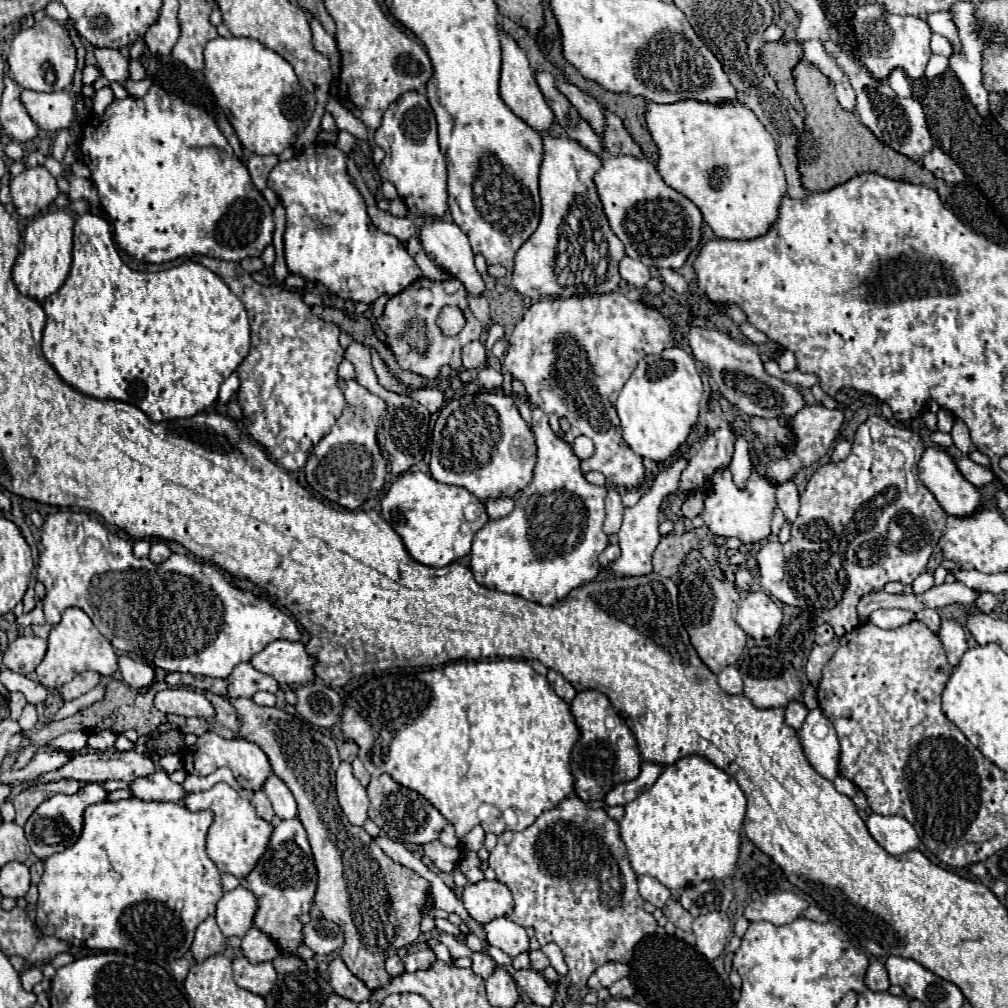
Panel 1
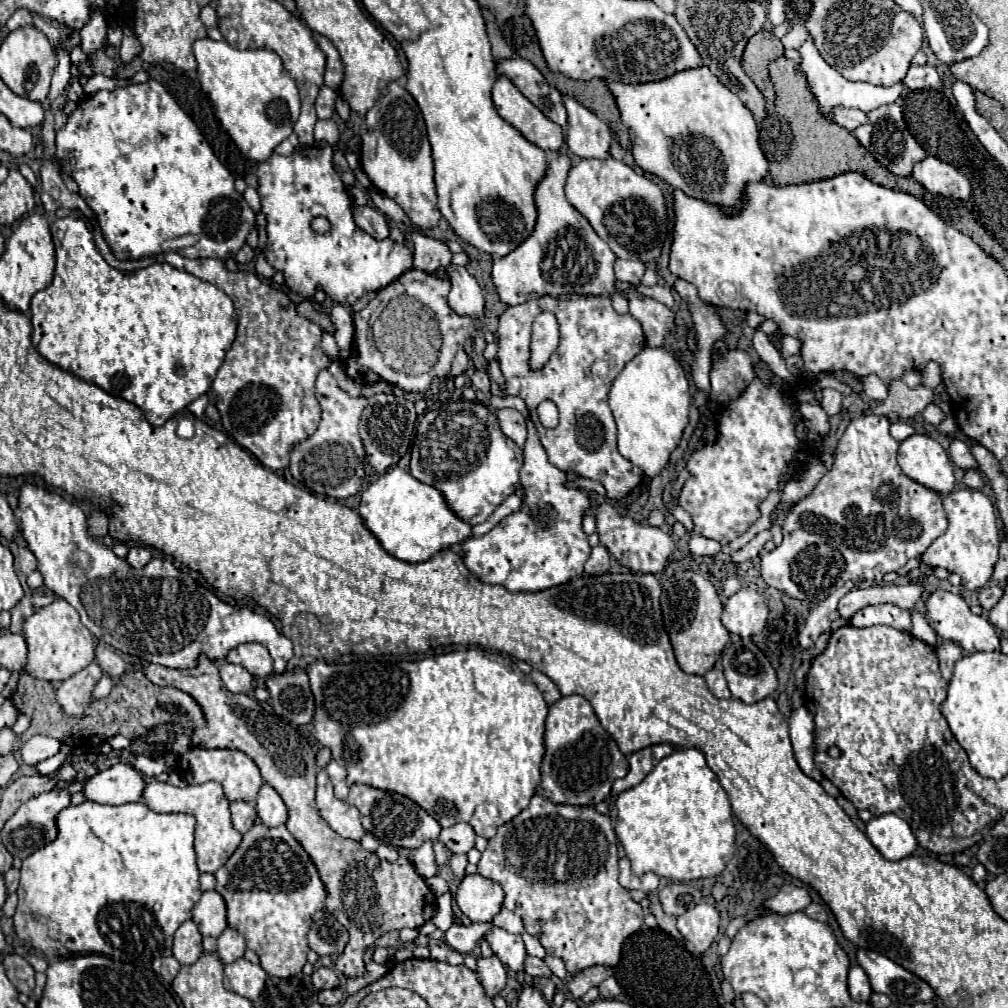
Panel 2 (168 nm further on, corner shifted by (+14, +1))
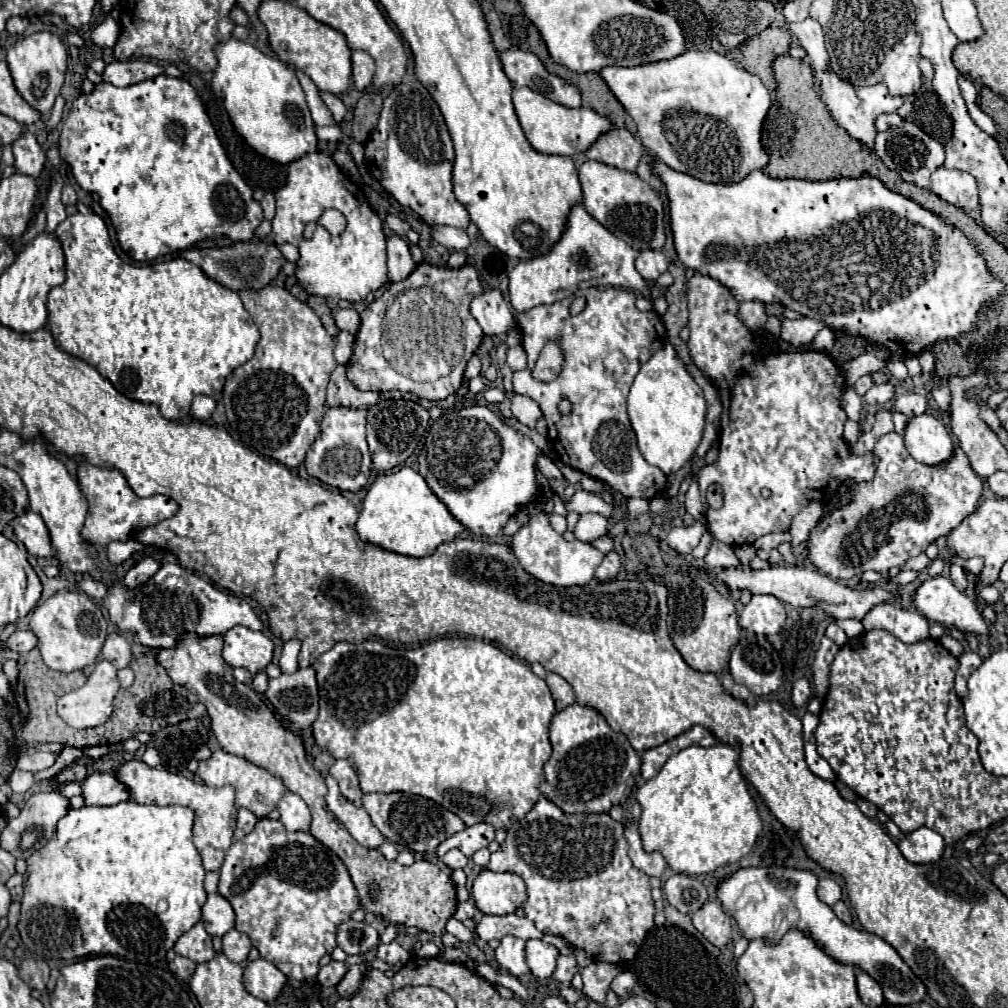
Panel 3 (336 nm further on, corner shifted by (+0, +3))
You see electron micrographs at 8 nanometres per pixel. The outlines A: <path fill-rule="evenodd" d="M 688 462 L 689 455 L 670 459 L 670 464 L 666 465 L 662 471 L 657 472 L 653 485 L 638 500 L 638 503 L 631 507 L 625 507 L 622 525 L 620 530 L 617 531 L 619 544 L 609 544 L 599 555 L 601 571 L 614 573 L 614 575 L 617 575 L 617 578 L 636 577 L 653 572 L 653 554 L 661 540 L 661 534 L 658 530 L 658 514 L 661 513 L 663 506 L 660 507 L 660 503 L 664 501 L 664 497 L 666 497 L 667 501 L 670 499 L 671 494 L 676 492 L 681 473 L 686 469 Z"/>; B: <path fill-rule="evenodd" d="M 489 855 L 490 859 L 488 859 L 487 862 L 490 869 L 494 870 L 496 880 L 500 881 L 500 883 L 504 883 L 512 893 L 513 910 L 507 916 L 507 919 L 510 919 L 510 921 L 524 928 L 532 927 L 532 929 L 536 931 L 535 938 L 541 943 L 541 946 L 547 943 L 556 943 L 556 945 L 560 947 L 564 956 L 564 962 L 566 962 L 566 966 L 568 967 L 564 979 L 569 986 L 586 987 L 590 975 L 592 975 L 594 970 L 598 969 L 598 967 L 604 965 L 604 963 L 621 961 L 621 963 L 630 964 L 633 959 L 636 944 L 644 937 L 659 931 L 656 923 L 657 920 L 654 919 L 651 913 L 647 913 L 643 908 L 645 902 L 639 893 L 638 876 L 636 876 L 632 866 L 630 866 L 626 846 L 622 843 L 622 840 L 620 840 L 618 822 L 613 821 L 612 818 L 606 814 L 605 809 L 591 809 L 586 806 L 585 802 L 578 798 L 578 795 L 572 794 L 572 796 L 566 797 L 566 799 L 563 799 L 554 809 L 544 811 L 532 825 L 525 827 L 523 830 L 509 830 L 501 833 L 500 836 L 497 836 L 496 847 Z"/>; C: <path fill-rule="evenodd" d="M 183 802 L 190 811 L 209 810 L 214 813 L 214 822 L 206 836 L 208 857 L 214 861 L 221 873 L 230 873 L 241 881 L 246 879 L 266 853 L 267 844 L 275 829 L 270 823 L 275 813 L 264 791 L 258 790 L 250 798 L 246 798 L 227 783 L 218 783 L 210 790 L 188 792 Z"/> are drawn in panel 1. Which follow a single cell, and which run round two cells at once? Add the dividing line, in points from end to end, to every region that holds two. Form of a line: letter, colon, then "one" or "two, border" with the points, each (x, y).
A: two, border (619, 544), (619, 555), (608, 565), (601, 568)
B: one
C: two, border (250, 798), (249, 802), (254, 810), (269, 821)

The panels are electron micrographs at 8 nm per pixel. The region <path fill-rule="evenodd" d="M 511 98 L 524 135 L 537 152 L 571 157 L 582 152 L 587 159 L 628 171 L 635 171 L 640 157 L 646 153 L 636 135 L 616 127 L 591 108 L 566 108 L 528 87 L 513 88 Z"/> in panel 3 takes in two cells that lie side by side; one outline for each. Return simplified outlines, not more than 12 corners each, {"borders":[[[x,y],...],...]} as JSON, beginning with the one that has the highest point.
{"borders":[[[528,87],[511,98],[526,139],[542,154],[584,153],[613,125]],[[612,125],[586,158],[635,171],[646,153],[636,135]]]}

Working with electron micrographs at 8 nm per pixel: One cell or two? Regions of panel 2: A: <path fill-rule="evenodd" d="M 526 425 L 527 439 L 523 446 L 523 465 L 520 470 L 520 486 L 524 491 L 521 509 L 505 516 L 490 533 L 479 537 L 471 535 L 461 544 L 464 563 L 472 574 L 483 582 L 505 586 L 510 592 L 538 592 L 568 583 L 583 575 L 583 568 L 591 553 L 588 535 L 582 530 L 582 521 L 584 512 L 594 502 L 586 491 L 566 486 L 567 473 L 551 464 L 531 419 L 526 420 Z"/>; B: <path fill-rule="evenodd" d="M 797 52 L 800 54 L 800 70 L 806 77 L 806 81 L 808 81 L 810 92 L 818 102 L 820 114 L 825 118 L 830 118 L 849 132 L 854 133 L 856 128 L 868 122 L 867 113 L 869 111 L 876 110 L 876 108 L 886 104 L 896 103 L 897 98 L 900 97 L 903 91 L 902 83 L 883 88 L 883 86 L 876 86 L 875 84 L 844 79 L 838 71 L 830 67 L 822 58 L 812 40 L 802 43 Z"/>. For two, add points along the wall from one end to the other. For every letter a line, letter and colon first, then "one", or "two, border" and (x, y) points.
A: one
B: two, border (866, 113), (861, 109), (839, 106), (832, 111), (830, 117)

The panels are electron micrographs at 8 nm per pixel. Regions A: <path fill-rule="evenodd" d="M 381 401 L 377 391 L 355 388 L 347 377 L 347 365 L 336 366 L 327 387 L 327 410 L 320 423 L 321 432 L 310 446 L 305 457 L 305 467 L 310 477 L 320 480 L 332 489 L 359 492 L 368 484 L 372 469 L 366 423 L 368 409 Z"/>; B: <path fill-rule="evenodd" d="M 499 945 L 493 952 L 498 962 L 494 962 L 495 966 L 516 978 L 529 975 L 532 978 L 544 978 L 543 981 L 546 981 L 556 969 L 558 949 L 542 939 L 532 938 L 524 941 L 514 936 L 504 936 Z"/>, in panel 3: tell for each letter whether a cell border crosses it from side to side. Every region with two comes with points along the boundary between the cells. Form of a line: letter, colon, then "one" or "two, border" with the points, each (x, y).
A: two, border (327, 407), (344, 404), (348, 407), (363, 407), (367, 409)
B: two, border (525, 941), (524, 958), (530, 975)

